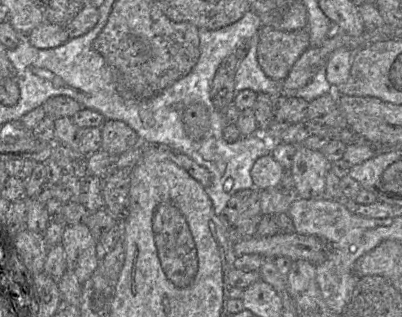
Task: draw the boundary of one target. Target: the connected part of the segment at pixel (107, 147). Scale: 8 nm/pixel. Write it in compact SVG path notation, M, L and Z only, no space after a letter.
M107 120L101 127L101 131L101 151L110 155L119 155L143 144L137 133L122 121Z

